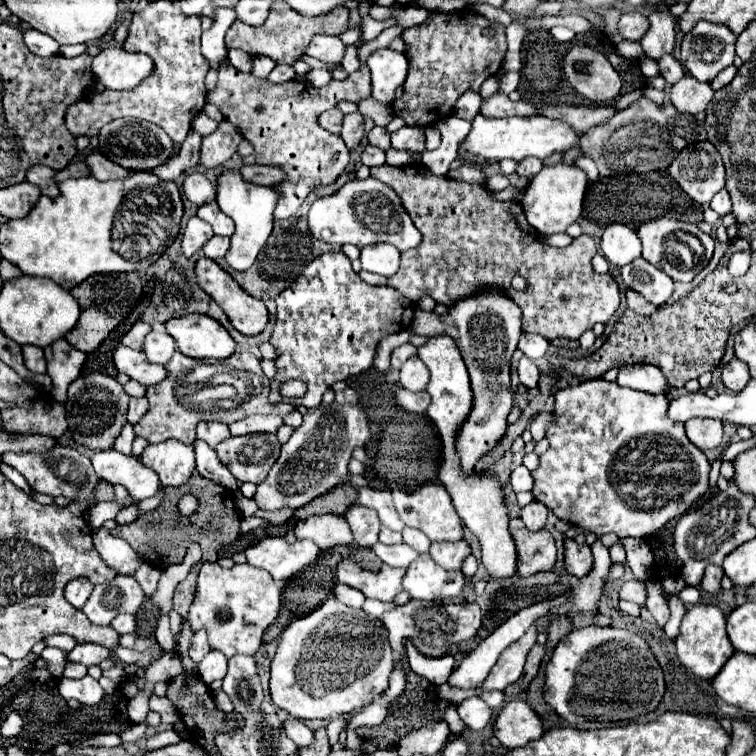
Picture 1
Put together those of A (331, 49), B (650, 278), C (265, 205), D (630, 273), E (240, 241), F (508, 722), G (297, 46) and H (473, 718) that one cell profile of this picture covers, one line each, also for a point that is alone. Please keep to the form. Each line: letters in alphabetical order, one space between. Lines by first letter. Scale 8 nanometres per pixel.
A
B D
C E
F
G
H

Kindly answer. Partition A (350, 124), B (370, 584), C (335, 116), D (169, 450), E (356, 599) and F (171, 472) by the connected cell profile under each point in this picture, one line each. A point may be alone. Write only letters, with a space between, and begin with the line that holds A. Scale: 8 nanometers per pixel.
A
B
C
D F
E

